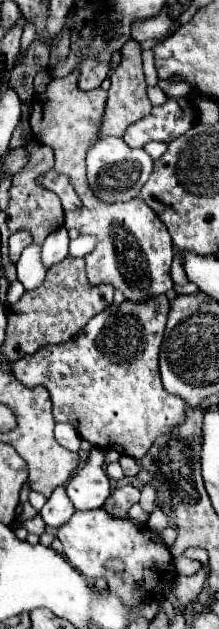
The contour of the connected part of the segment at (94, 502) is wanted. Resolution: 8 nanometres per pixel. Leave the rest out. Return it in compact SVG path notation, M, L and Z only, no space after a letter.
M92 448L86 464L76 472L76 476L72 480L68 480L66 494L72 500L76 510L94 510L94 508L100 508L106 502L106 498L110 496L110 482L108 482L106 472L102 470L102 464L104 464L104 454L102 452L104 450L100 450L100 448Z

